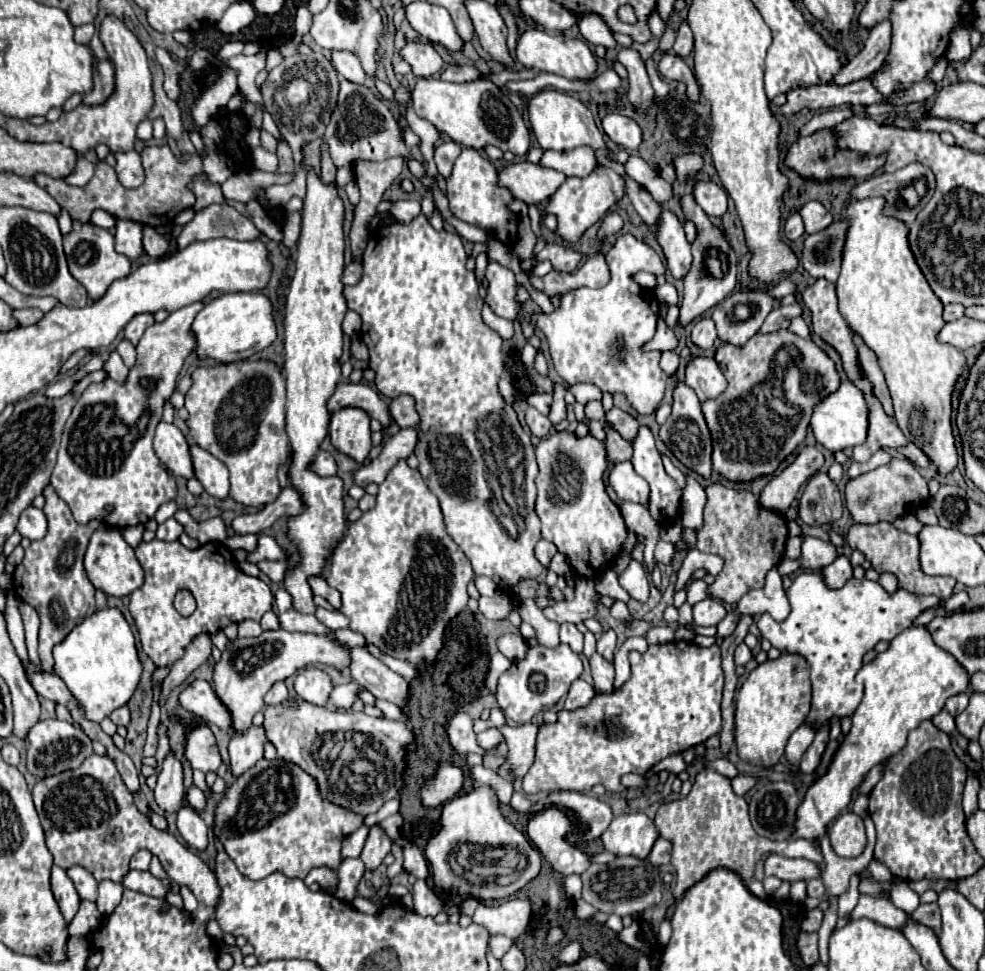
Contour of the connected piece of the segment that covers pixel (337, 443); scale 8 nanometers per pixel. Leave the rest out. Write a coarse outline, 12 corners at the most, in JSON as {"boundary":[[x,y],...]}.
{"boundary":[[352,406],[330,416],[336,450],[364,462],[372,448],[370,416]]}

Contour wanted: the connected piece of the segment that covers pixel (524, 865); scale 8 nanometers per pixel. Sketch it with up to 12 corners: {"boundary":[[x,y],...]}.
{"boundary":[[474,784],[444,802],[424,854],[436,888],[516,894],[540,852]]}

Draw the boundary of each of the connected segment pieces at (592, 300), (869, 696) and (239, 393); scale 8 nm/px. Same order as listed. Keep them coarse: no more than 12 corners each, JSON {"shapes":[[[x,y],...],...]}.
{"shapes":[[[632,234],[606,254],[604,288],[536,314],[558,376],[622,392],[652,414],[668,376],[654,336],[660,256]],[[924,626],[864,664],[864,698],[796,810],[822,838],[870,768],[968,690]],[[272,362],[198,366],[188,428],[230,498],[266,506],[288,458]]]}

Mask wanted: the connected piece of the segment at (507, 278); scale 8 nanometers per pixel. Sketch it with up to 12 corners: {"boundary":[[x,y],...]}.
{"boundary":[[490,260],[484,302],[494,314],[516,322],[514,274]]}

